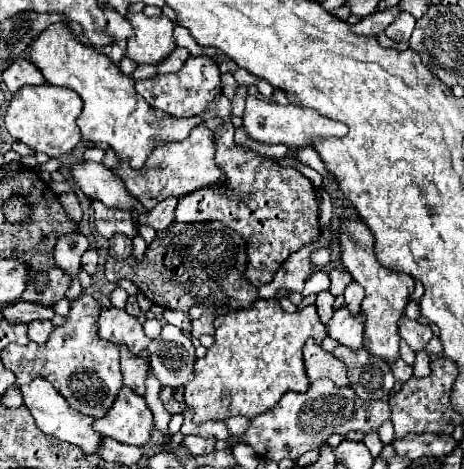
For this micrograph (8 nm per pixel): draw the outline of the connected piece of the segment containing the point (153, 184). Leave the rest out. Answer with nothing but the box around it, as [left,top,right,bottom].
[103,126,225,210]

